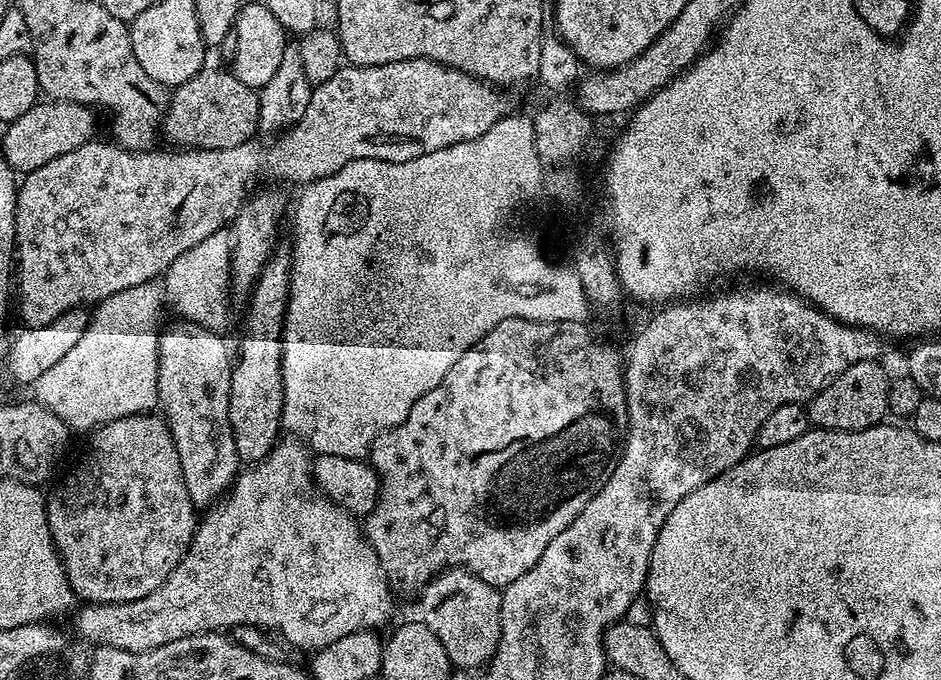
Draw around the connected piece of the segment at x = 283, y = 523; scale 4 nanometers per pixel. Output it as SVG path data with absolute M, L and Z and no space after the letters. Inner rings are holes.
M285 442L277 443L273 448L270 455L261 460L255 461L254 466L248 466L241 471L240 475L236 477L236 480L232 484L232 487L228 489L224 499L213 504L211 509L203 513L202 519L197 523L196 533L192 539L192 545L188 547L188 553L182 558L182 562L178 562L178 566L170 574L170 578L166 582L162 582L162 586L158 586L158 590L154 590L150 594L146 594L146 598L138 598L134 602L122 602L121 604L90 604L85 603L84 609L76 616L76 632L84 640L89 640L89 645L103 646L105 648L118 648L120 650L130 650L131 652L141 652L142 650L154 650L158 646L166 646L166 642L178 642L178 638L186 638L187 636L197 636L203 632L220 632L221 630L231 630L236 626L242 626L243 624L249 624L250 626L256 626L261 629L267 630L269 633L275 634L285 645L291 646L293 644L296 648L309 648L309 650L315 650L317 648L325 648L330 646L330 642L338 642L338 638L346 638L346 634L354 634L355 632L364 630L380 630L380 627L387 622L392 616L392 596L394 597L394 589L391 584L388 583L386 574L382 570L382 566L378 562L378 554L374 554L372 544L369 542L368 537L365 536L361 521L355 516L351 516L345 508L338 506L328 496L325 496L320 488L316 484L316 477L312 474L312 462L313 457L310 455L309 449L305 445L299 442L288 442L292 444L284 444Z

